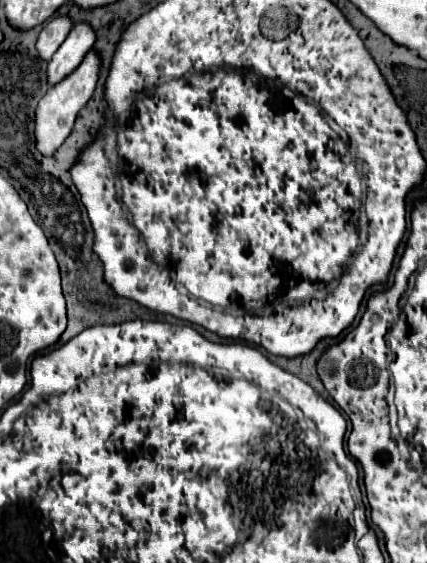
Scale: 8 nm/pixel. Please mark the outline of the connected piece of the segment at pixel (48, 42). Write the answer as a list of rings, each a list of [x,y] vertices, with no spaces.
[[[54,16],[38,36],[38,42],[36,42],[38,56],[42,56],[42,60],[50,60],[54,56],[56,48],[66,40],[70,30],[72,30],[70,16]]]

